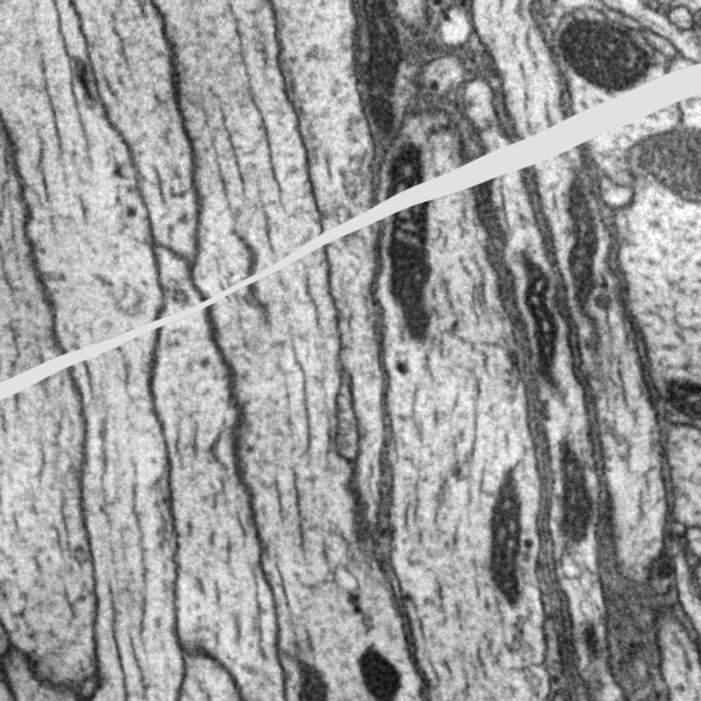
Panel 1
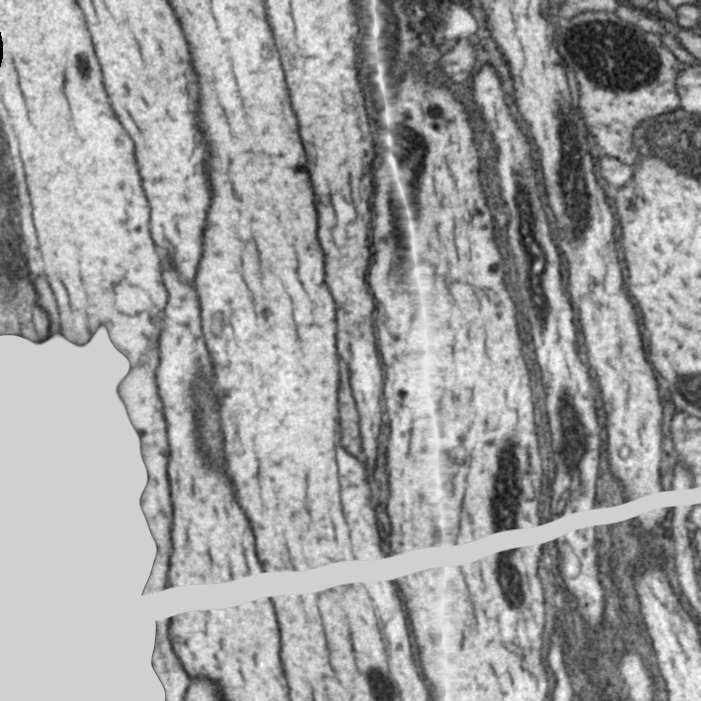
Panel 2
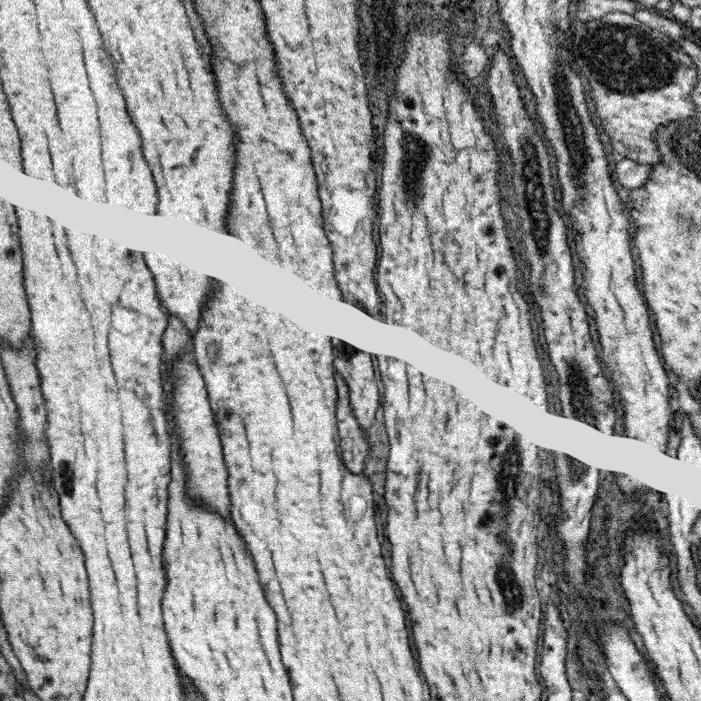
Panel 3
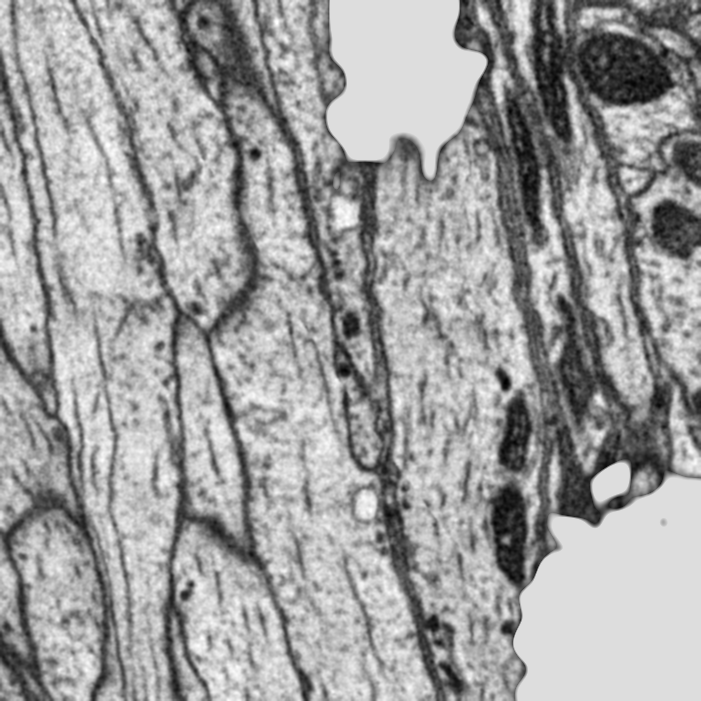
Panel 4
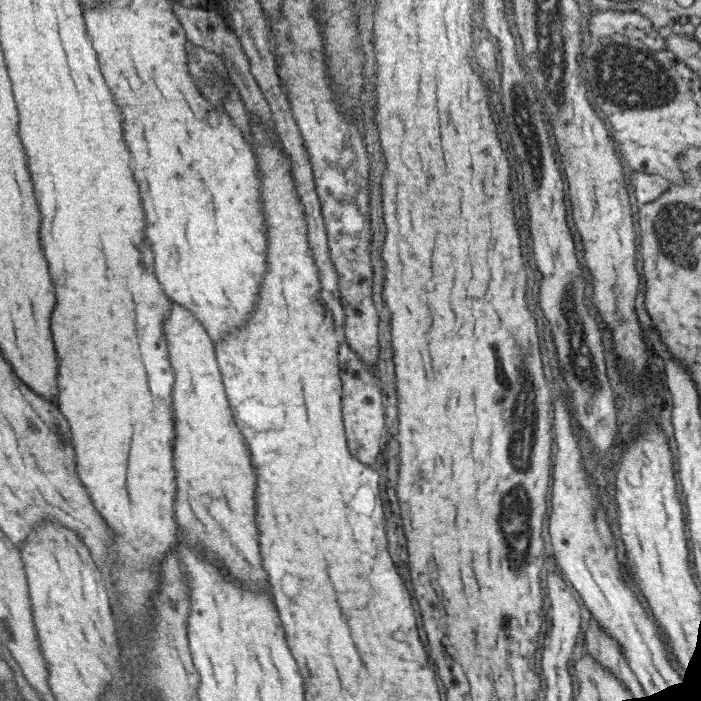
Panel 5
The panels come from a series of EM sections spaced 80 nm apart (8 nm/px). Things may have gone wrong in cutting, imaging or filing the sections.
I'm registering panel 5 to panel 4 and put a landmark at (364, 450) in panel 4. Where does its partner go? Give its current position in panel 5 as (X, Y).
(360, 444)

